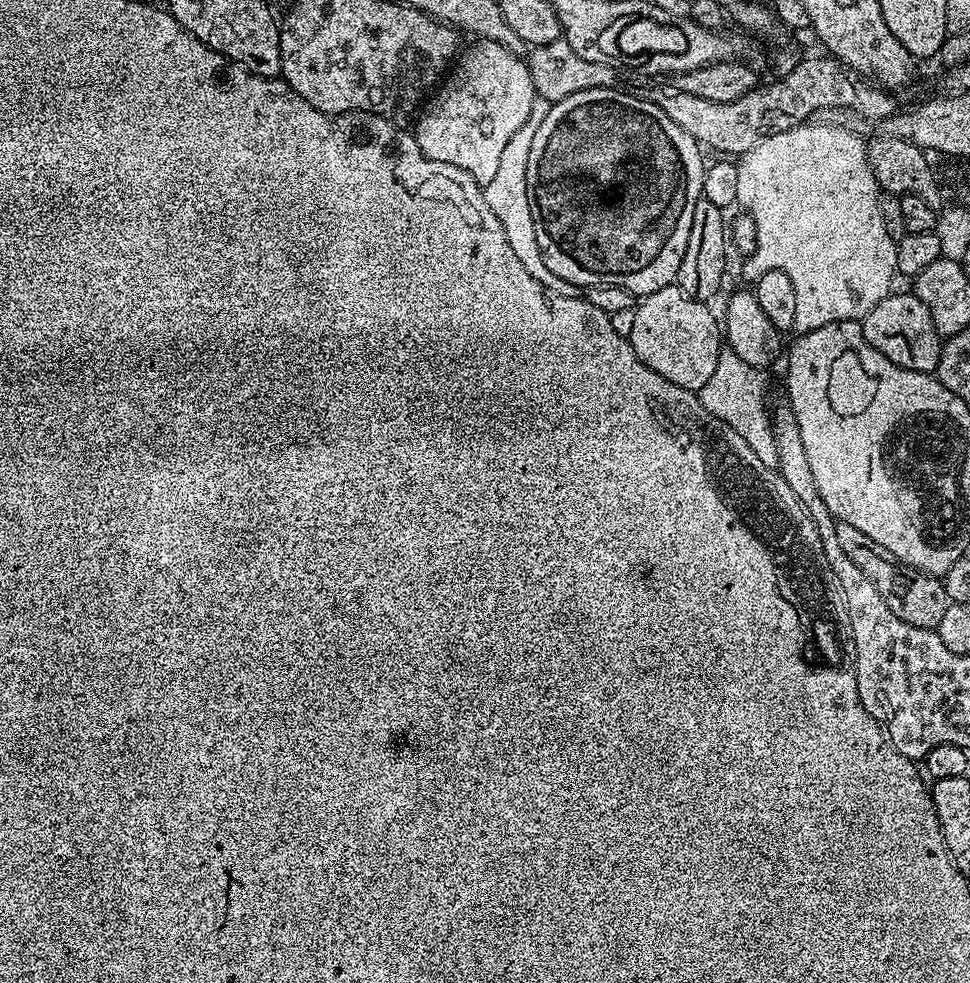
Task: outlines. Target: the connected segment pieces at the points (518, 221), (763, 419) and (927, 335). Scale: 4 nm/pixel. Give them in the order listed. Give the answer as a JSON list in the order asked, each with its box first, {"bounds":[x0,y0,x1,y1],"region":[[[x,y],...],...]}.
[{"bounds":[482,98,578,298],"region":[[[536,98],[530,107],[529,117],[517,132],[510,138],[505,150],[502,151],[501,162],[498,165],[498,172],[494,175],[494,180],[483,185],[482,191],[484,201],[494,210],[494,218],[502,222],[502,230],[506,230],[506,242],[510,242],[510,247],[514,250],[514,255],[518,257],[518,262],[526,266],[526,270],[542,286],[546,286],[554,294],[562,298],[574,298],[578,295],[577,285],[566,282],[558,278],[558,274],[550,271],[550,266],[546,266],[544,255],[538,246],[538,234],[534,234],[534,214],[530,214],[530,202],[528,201],[528,191],[526,190],[526,166],[530,162],[530,146],[534,146],[534,134],[538,134],[538,126],[542,126],[546,118],[550,104],[547,100]]]},{"bounds":[698,350,780,468],"region":[[[724,350],[720,353],[718,367],[714,370],[710,382],[706,382],[706,386],[700,389],[698,395],[702,406],[706,406],[706,410],[710,410],[714,418],[726,422],[726,426],[730,426],[738,434],[742,434],[742,438],[746,438],[750,450],[758,454],[761,462],[776,468],[780,459],[775,442],[775,430],[772,428],[770,404],[764,401],[764,376],[765,373],[761,369],[742,362],[742,358],[735,356],[731,350]]]},{"bounds":[862,291,942,373],"region":[[[893,291],[870,314],[866,314],[862,321],[864,337],[874,350],[878,350],[890,362],[902,366],[906,370],[915,372],[935,373],[940,361],[942,338],[936,332],[934,318],[925,304],[911,291]]]}]

